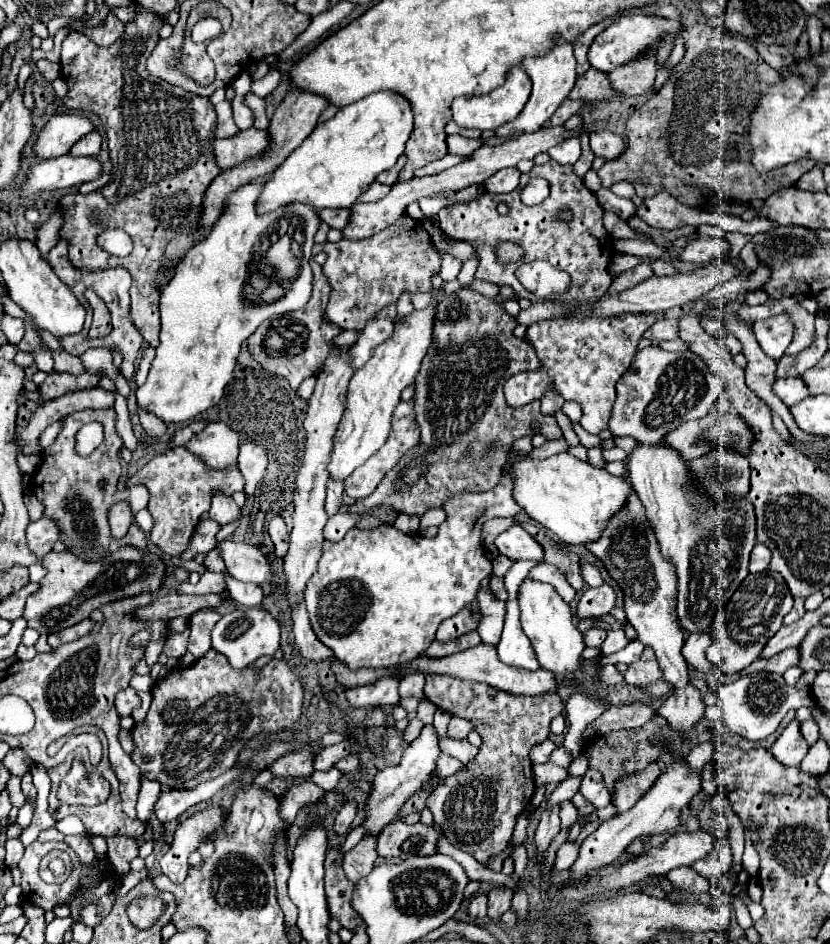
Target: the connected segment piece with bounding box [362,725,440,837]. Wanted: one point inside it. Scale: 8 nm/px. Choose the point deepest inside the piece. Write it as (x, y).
(391, 789)

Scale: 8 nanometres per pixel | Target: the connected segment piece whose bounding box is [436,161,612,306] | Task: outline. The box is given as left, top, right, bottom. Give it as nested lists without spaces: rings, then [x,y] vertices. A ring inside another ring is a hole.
[[[548,161],[544,165],[534,165],[532,173],[524,173],[524,185],[520,185],[514,193],[506,193],[506,195],[498,195],[498,193],[482,193],[478,195],[476,199],[468,201],[468,203],[456,203],[456,205],[450,205],[442,211],[438,211],[436,219],[438,219],[438,225],[446,231],[446,235],[454,235],[454,237],[462,237],[466,241],[478,241],[480,245],[480,267],[476,271],[476,279],[482,279],[482,281],[490,281],[498,287],[502,285],[508,285],[516,291],[518,297],[528,297],[532,299],[534,293],[530,293],[528,289],[522,287],[522,283],[516,279],[514,271],[518,269],[518,263],[514,265],[500,265],[496,261],[496,255],[494,255],[494,245],[502,239],[508,239],[508,241],[514,241],[518,243],[524,251],[526,251],[526,257],[524,261],[530,263],[530,261],[536,261],[536,259],[544,259],[544,261],[550,261],[550,265],[554,265],[556,269],[560,271],[566,271],[572,279],[572,287],[566,293],[562,293],[558,300],[562,303],[576,303],[576,305],[594,305],[594,299],[602,297],[604,291],[608,291],[608,287],[612,285],[612,275],[608,273],[608,263],[612,259],[612,241],[610,241],[610,235],[608,231],[604,229],[602,225],[602,217],[604,217],[604,209],[602,205],[598,203],[596,195],[582,183],[582,179],[574,173],[574,167],[572,165],[560,165],[556,161]],[[530,177],[544,177],[548,183],[550,183],[550,197],[546,201],[542,201],[540,205],[534,205],[534,207],[528,207],[528,205],[522,205],[520,201],[520,191],[522,187],[530,181]],[[500,201],[506,201],[510,211],[506,215],[500,215],[496,211],[496,205]],[[562,209],[572,209],[572,221],[564,223],[564,221],[558,221],[556,215],[562,211]]]

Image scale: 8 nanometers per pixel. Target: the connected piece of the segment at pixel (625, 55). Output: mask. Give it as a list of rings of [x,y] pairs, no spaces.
[[[634,15],[634,17],[620,17],[614,25],[610,25],[608,29],[604,29],[600,35],[594,37],[590,49],[588,49],[588,61],[594,69],[598,71],[612,71],[622,63],[628,63],[630,59],[634,59],[640,51],[644,51],[646,47],[654,45],[664,31],[676,31],[678,23],[676,21],[668,21],[668,19],[660,19],[654,15]]]

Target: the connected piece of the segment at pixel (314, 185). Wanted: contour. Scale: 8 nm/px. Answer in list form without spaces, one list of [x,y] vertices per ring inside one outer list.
[[[390,91],[372,93],[354,105],[340,109],[332,119],[318,125],[270,175],[256,201],[256,213],[264,215],[296,201],[316,209],[344,209],[354,205],[378,173],[394,167],[396,159],[404,153],[410,129],[410,105]]]

